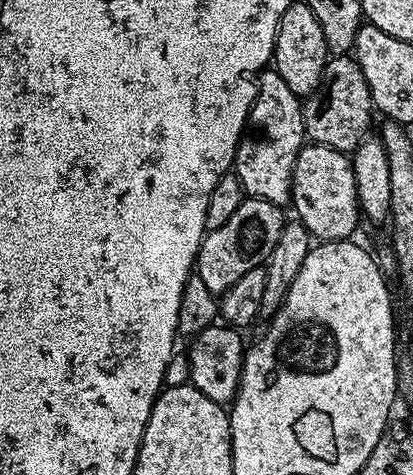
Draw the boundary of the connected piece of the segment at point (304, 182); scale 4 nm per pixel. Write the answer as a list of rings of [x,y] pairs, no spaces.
[[[304,143],[293,166],[290,207],[295,208],[294,215],[310,230],[316,241],[354,237],[359,220],[361,224],[361,213],[348,153],[338,152],[324,144]]]

